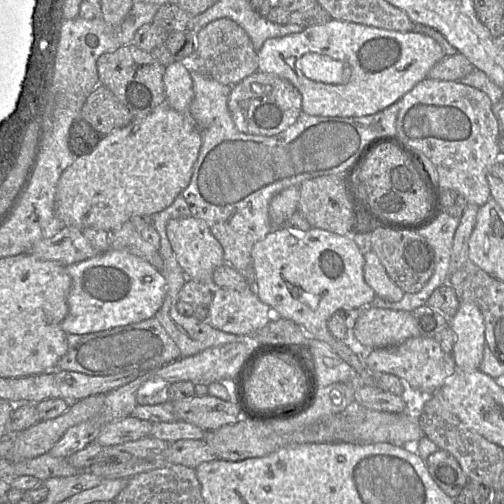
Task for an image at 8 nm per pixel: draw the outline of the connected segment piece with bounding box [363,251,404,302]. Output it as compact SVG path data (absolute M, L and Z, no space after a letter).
M369 251L363 256L364 280L374 290L376 296L389 302L400 301L404 292L388 276L377 255L373 251Z

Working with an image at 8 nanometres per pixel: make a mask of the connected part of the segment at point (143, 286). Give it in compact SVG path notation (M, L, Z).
M110 249L66 268L72 281L68 313L61 323L66 334L95 333L148 320L155 317L166 296L162 274L146 260L124 250Z

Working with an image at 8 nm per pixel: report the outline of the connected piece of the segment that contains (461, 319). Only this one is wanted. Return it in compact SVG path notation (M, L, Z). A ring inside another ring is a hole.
M461 302L449 325L456 334L452 354L456 365L468 372L479 371L486 343L480 309L473 302Z

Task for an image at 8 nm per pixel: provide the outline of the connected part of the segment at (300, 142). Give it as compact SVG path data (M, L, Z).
M191 71L194 97L189 113L202 129L202 143L189 185L182 191L192 216L203 220L212 235L223 248L225 264L238 272L251 266L253 246L272 230L269 219L269 204L280 191L299 186L306 180L327 175L342 175L351 168L364 150L380 138L397 138L396 122L402 100L367 116L322 117L301 113L295 123L273 136L244 134L234 125L228 110L228 98L232 86L223 85L203 71Z

